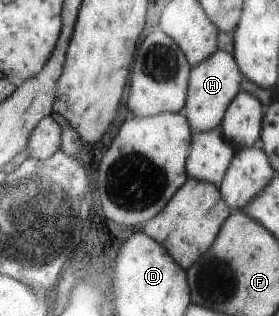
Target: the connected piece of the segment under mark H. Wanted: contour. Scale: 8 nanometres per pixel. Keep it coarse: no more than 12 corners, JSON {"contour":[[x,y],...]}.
{"contour":[[224,50],[192,65],[179,113],[195,131],[214,130],[244,75]]}

